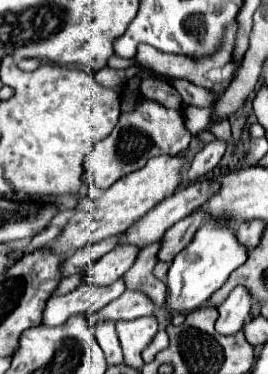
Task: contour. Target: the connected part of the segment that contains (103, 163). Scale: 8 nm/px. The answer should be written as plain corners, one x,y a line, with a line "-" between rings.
144,99
136,111
120,115
118,125
112,129
112,133
106,139
98,141
94,149
86,155
84,161
86,183
104,191
124,175
142,169
146,165
146,159
154,155
178,155
186,151
190,139
192,137
184,127
180,111
166,109
164,105
152,99

